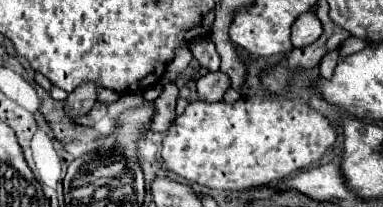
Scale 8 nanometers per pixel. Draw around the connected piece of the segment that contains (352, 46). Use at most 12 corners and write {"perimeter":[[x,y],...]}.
{"perimeter":[[345,39],[339,47],[339,59],[345,59],[349,53],[361,51],[365,41]]}

